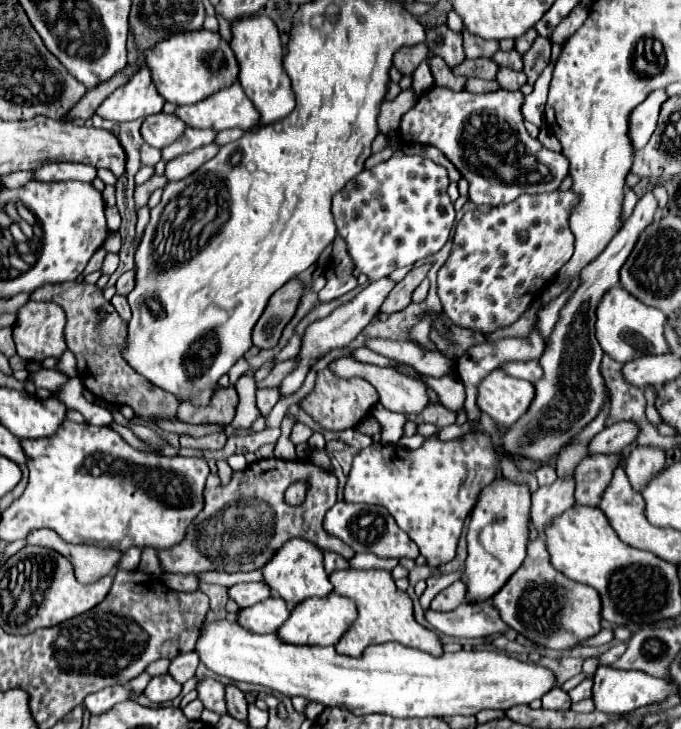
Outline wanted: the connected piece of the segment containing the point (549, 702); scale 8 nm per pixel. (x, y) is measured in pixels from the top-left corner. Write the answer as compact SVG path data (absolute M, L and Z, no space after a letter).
M553 688L551 692L547 692L543 698L541 698L541 708L549 708L549 710L567 710L571 706L571 698L565 690L561 688Z

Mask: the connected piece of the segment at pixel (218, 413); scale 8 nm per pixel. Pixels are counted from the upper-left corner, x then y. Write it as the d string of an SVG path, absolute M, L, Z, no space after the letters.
M217 388L217 394L213 396L211 404L205 408L193 410L191 406L179 406L175 420L187 422L187 424L217 424L227 428L231 420L235 418L235 408L237 408L237 392L235 388Z

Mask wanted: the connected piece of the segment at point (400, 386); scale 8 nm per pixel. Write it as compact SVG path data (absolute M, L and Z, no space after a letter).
M339 358L329 368L333 374L343 378L359 376L371 382L379 392L381 404L393 412L419 414L429 404L429 394L425 384L397 370L363 364L353 358Z

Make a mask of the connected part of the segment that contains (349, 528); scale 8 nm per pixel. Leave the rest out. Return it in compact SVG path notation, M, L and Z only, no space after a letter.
M337 502L323 518L323 528L331 536L337 536L345 544L349 544L355 552L373 552L381 558L417 558L419 548L415 542L395 524L393 516L381 508L381 506L369 506L369 504L347 504Z

